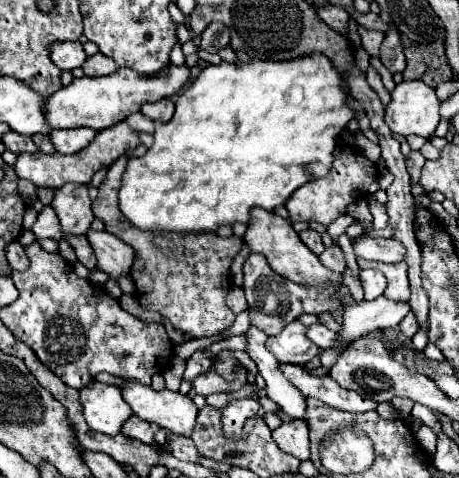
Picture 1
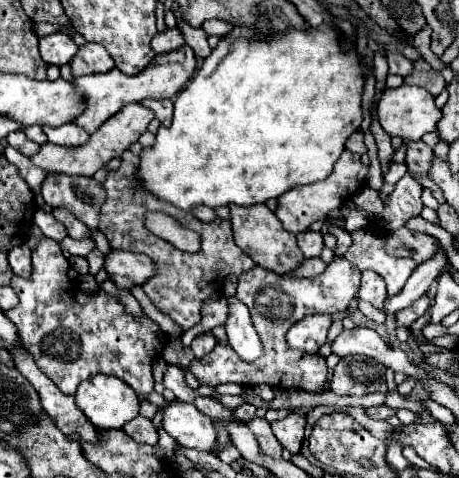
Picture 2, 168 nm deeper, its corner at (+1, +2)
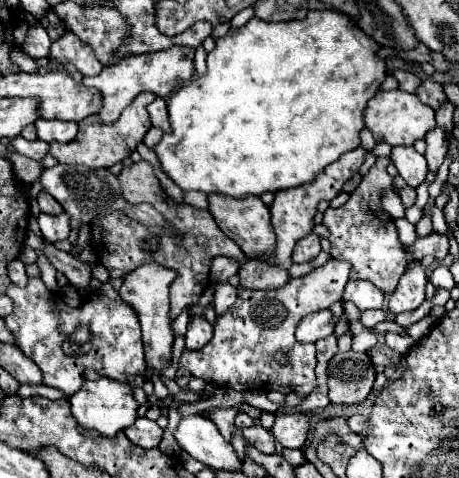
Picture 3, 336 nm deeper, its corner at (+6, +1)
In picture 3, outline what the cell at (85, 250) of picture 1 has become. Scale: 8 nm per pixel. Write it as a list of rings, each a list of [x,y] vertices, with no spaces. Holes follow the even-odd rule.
[[[41,192],[41,194],[37,196],[37,204],[39,204],[41,212],[51,214],[51,216],[57,216],[57,214],[61,214],[61,212],[63,212],[61,204],[59,204],[59,202],[55,202],[55,198],[49,198],[49,194],[45,194],[45,192]]]

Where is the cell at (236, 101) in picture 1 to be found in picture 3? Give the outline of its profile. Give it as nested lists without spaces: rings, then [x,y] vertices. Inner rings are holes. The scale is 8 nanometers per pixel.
[[[311,10],[305,20],[291,20],[291,22],[265,22],[259,18],[249,20],[243,28],[231,28],[227,36],[215,40],[215,50],[207,54],[207,72],[195,80],[189,80],[183,84],[169,100],[169,122],[171,122],[171,134],[163,134],[161,142],[153,148],[159,160],[159,168],[183,190],[199,190],[205,194],[225,194],[231,198],[243,198],[243,196],[261,196],[265,192],[277,192],[295,188],[307,182],[313,182],[319,172],[323,172],[331,162],[335,162],[341,154],[353,150],[359,146],[359,132],[363,130],[365,122],[365,108],[369,98],[379,90],[379,84],[387,76],[387,64],[385,60],[377,58],[379,46],[369,38],[357,22],[353,22],[349,16],[337,12],[337,10]]]

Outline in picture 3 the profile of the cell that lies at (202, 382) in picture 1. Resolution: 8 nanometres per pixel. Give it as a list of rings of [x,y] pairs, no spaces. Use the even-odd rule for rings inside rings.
[[[331,258],[327,264],[315,268],[311,274],[293,278],[279,290],[249,290],[239,286],[239,302],[235,302],[229,314],[217,318],[213,326],[213,337],[201,350],[183,350],[179,364],[187,368],[195,378],[203,378],[205,382],[233,390],[279,390],[283,394],[313,392],[317,386],[315,346],[297,344],[293,340],[293,332],[303,316],[325,310],[333,302],[339,302],[343,298],[343,290],[349,282],[349,272],[349,262]],[[283,348],[287,348],[287,360],[279,362],[277,354]]]

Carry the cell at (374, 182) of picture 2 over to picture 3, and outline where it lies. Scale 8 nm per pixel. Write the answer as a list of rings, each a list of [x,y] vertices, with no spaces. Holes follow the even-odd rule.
[[[387,188],[387,190],[381,192],[381,206],[383,206],[383,210],[389,212],[393,218],[403,218],[403,216],[405,216],[405,206],[401,204],[399,196],[397,196],[391,188]]]

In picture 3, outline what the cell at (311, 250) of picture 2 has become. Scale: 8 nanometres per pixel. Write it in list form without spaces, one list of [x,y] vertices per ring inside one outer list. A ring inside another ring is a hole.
[[[311,232],[311,234],[307,234],[305,238],[301,238],[301,240],[295,244],[293,262],[311,262],[319,252],[321,252],[319,236],[317,236],[315,232]]]

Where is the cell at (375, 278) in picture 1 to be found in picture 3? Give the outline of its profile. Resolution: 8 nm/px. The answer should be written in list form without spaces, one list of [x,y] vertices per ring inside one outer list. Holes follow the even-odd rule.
[[[351,280],[343,294],[345,300],[351,300],[359,310],[371,310],[371,308],[383,308],[383,294],[365,280]]]

